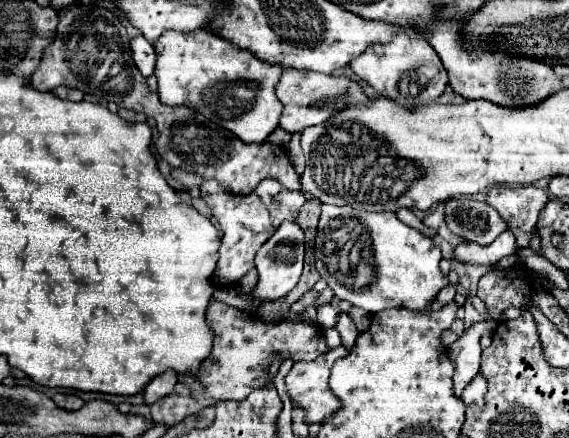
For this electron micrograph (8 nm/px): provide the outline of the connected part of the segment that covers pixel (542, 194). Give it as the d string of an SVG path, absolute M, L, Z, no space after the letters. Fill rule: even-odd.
M496 186L488 190L486 202L498 208L498 214L508 222L508 230L516 236L516 248L522 250L530 246L532 236L538 232L536 222L548 202L548 192L536 186L524 186L520 190Z

